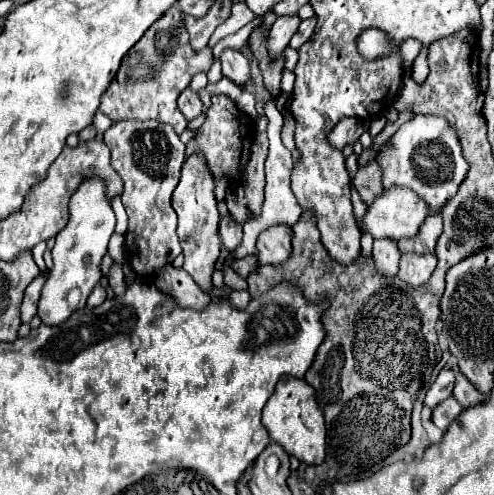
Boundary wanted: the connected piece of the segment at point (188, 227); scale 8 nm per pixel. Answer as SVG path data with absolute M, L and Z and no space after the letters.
M193 152L181 168L181 180L173 192L173 208L179 216L179 242L185 256L185 272L195 280L195 284L201 290L209 290L211 274L215 270L215 262L219 258L219 212L217 212L217 200L213 194L213 174L209 172L209 166L205 158L199 152Z

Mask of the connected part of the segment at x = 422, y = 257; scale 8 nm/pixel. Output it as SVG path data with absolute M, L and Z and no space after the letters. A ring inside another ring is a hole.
M401 254L397 276L411 286L423 286L437 266L435 254Z

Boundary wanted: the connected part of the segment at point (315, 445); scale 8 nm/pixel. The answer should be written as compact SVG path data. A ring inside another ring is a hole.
M281 376L275 392L263 408L263 424L269 430L271 440L283 446L289 456L295 456L305 464L321 464L325 460L325 420L323 410L317 406L315 390L305 382L293 376Z

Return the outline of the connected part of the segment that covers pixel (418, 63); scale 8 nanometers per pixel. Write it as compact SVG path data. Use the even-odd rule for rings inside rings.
M423 50L423 52L415 58L415 62L413 62L413 80L415 80L417 84L423 84L425 78L427 78L427 74L429 74L429 68L427 68L427 50Z

